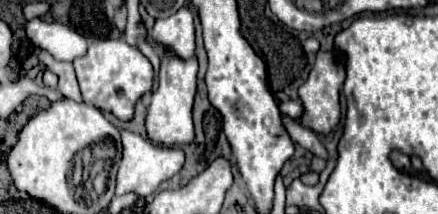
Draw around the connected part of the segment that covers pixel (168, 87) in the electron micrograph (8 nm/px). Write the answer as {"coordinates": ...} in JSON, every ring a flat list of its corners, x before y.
{"coordinates":[[168,48,160,50,158,88,152,94,152,102,148,106,148,116,146,116,146,130,150,140,164,146,182,146,194,140,192,102,196,96,196,74,198,74,196,56,182,60,176,54,172,54]]}

